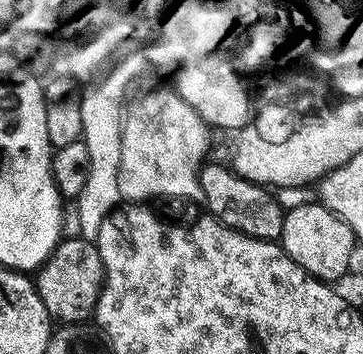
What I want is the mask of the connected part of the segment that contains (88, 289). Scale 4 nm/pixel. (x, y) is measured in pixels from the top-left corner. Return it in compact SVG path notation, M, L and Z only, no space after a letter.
M70 235L59 240L42 268L37 270L36 284L40 299L44 299L44 307L48 307L50 318L62 325L81 325L93 318L105 277L104 263L100 259L97 244L81 235Z

